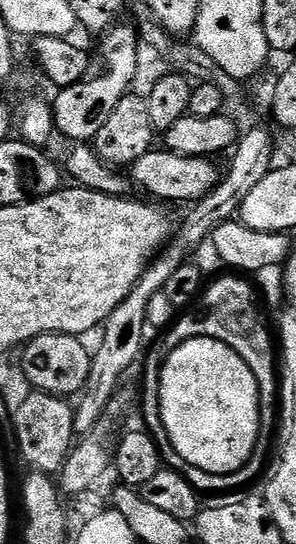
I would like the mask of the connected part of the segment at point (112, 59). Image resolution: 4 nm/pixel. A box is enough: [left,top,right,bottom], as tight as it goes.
[51,25,138,143]

